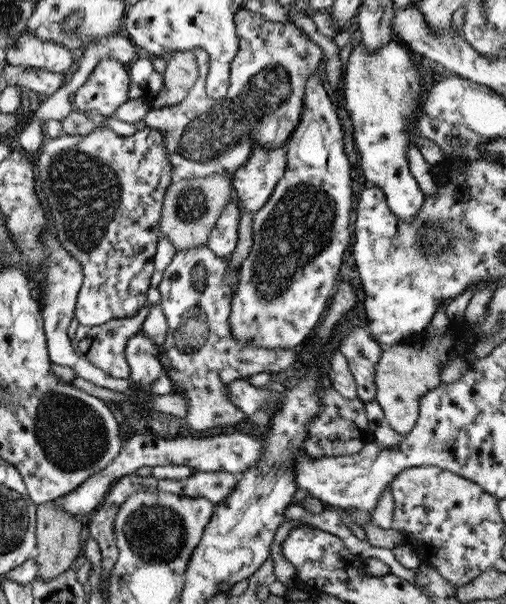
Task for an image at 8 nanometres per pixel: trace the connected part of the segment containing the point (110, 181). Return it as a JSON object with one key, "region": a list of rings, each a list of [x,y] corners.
{"region":[[[96,127],[90,135],[66,135],[43,143],[38,154],[40,183],[46,193],[54,231],[60,245],[79,261],[83,284],[77,295],[75,317],[88,327],[112,319],[131,318],[148,305],[146,293],[156,282],[155,253],[161,236],[164,196],[172,183],[171,165],[164,148],[164,134],[145,127],[130,137]]]}

